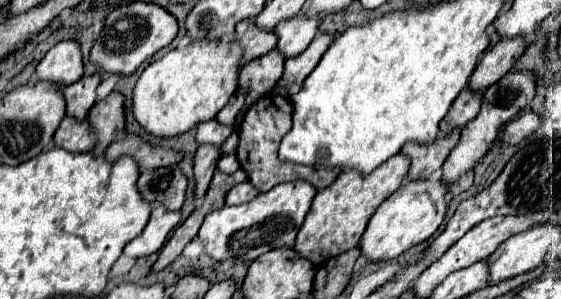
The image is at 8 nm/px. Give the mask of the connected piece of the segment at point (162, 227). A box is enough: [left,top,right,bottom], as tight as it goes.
[123,204,181,258]

